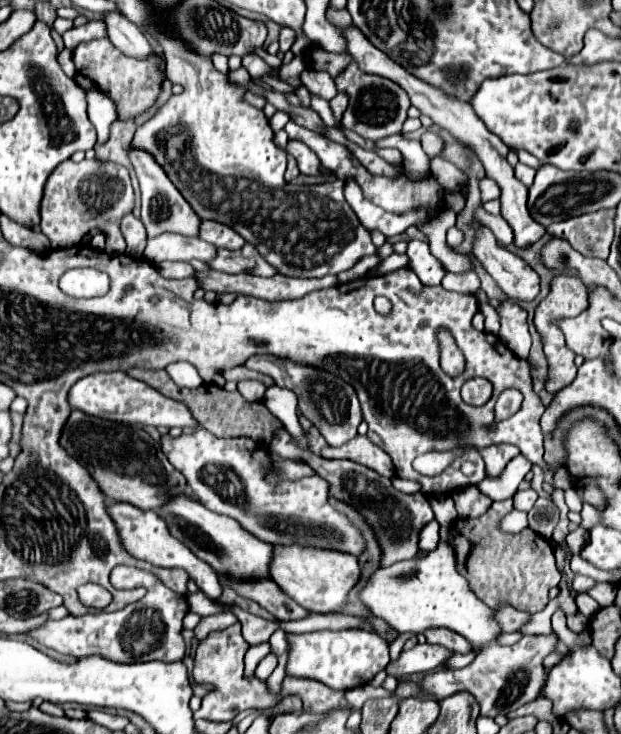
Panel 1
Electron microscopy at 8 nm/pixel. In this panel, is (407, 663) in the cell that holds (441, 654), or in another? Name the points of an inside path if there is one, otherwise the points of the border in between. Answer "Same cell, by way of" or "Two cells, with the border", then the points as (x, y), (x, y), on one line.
Same cell, by way of (419, 663)

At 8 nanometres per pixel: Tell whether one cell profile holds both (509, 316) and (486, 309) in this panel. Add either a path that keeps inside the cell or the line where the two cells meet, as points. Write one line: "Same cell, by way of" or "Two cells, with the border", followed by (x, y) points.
Two cells, with the border (496, 308), (496, 311), (500, 316), (501, 323), (500, 332), (498, 333), (498, 335)

